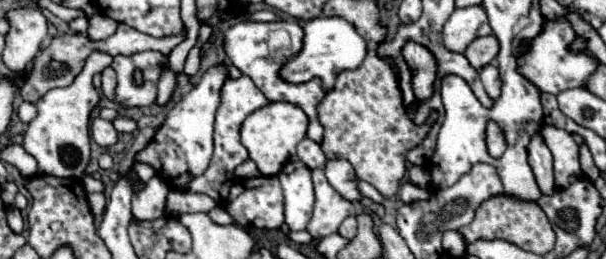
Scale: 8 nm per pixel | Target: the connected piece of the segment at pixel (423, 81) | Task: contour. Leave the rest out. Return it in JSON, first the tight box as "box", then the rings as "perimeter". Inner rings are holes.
{"box":[401,41,437,109],"perimeter":[[[407,41],[403,45],[401,53],[411,71],[411,87],[413,87],[413,95],[415,95],[415,103],[409,109],[415,109],[419,103],[431,99],[431,95],[435,91],[437,61],[435,61],[433,53],[417,41]]]}

